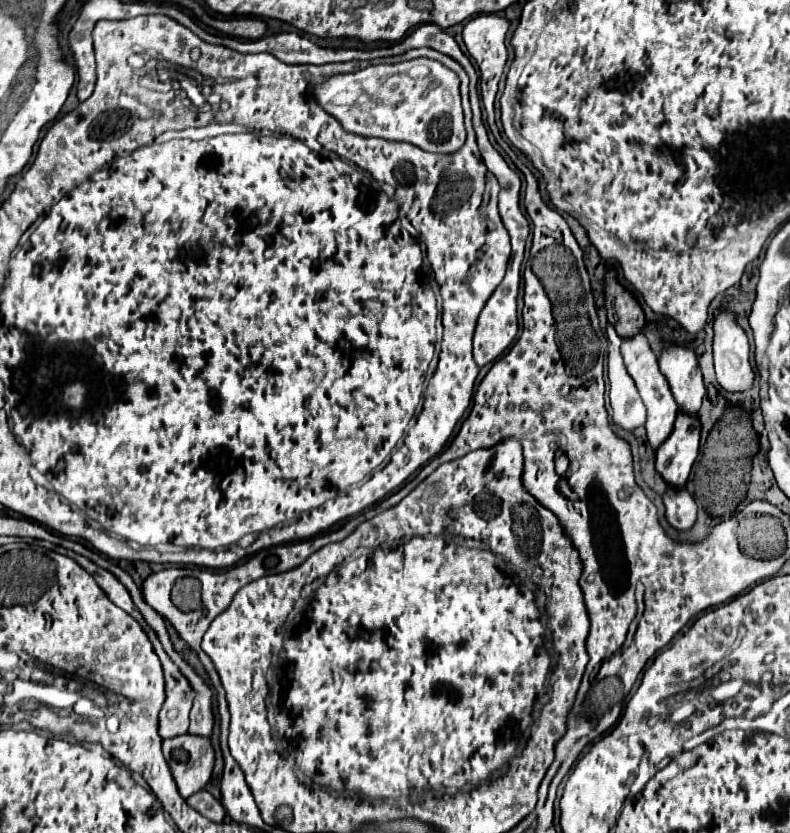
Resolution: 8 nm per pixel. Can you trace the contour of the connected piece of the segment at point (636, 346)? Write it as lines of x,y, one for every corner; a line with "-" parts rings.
638,333
636,337
630,337
630,339
622,339
622,357
624,357
624,365
626,365
626,371
628,375
632,375
634,383
636,383
636,389
642,397
642,403
646,405
646,437
648,437
648,443
652,449
658,449
666,437
672,433
674,429
674,421
676,421
676,415
678,415
678,407
676,407
676,401
668,389
668,383
664,379
664,375
660,373
658,369
658,361
656,361
656,355
652,353
646,337
642,333

